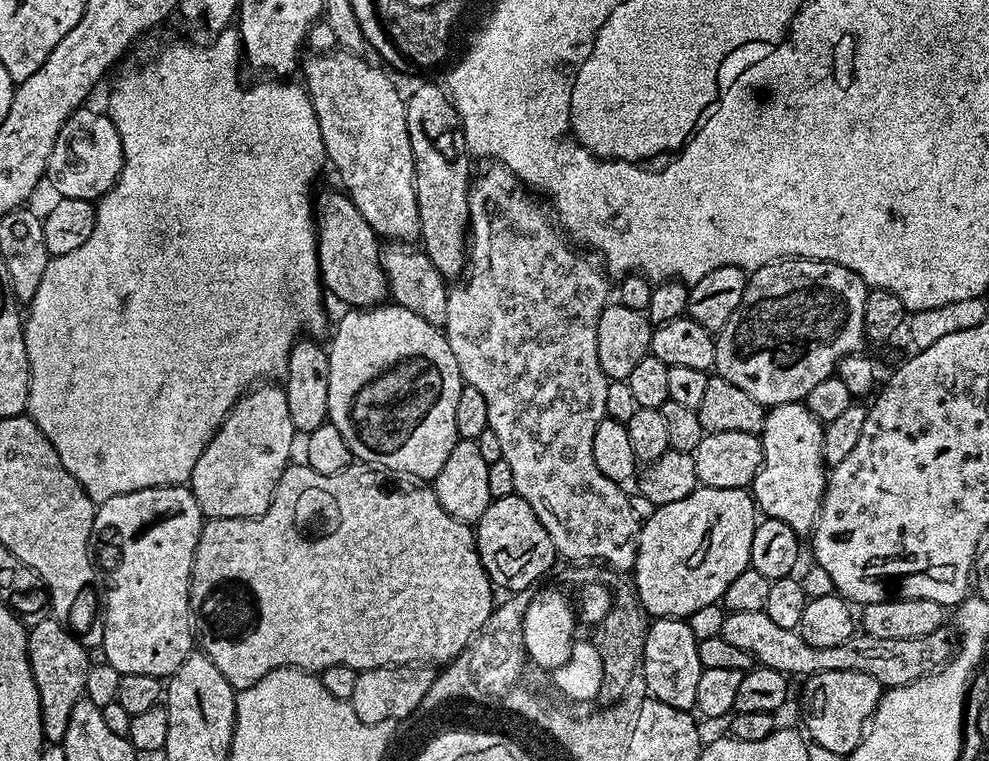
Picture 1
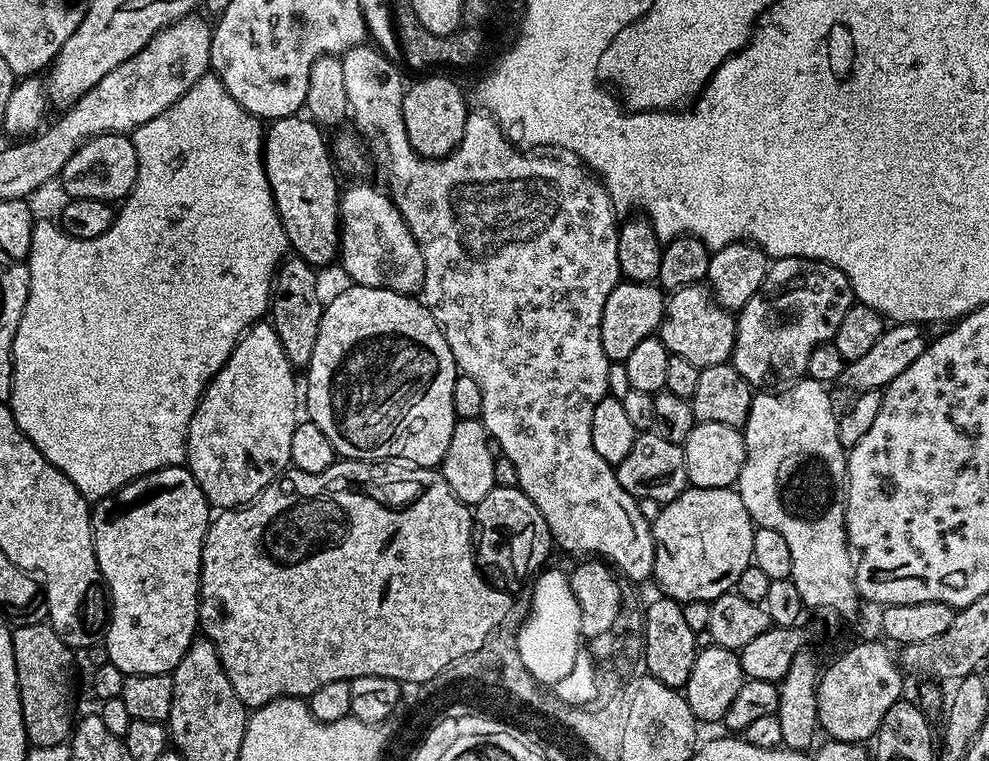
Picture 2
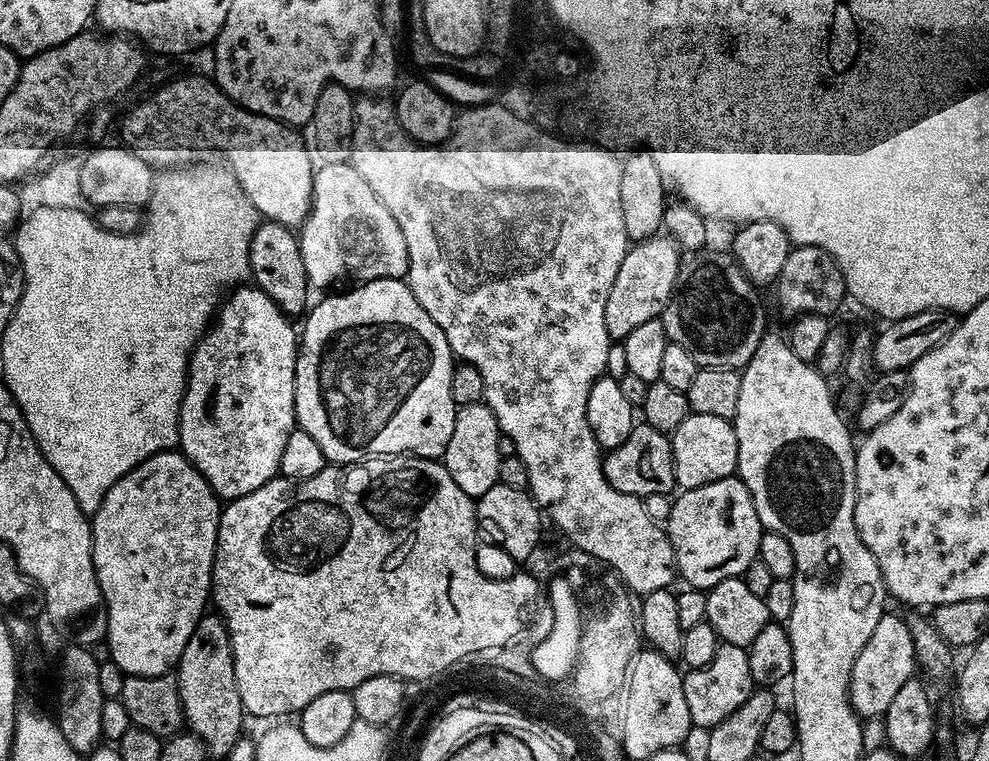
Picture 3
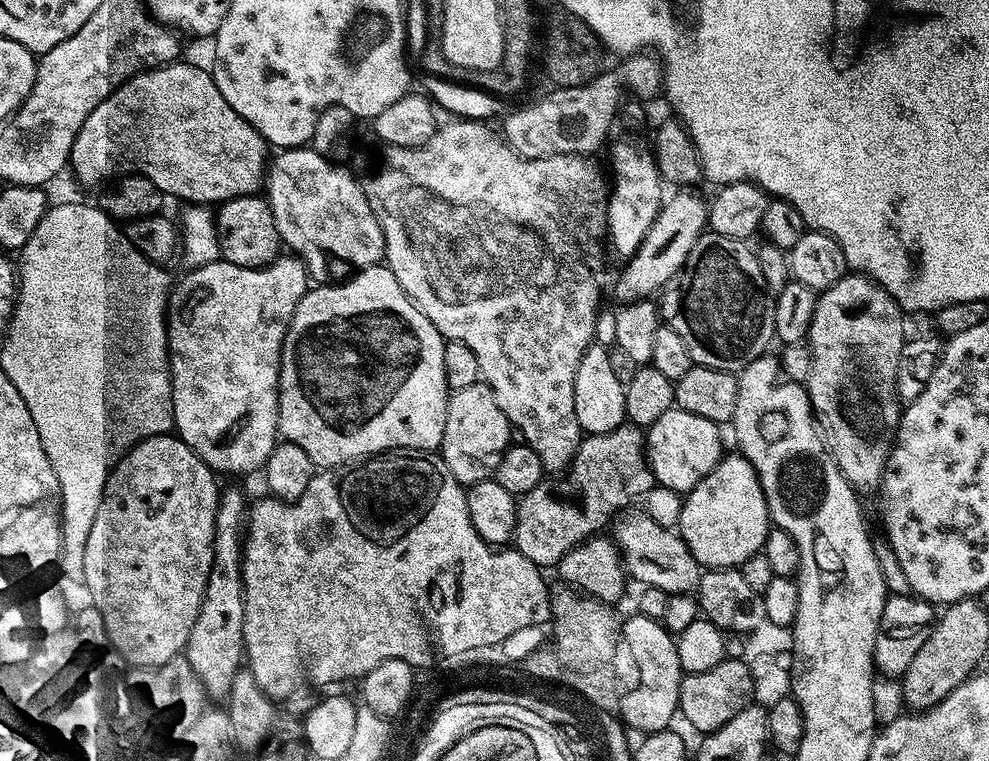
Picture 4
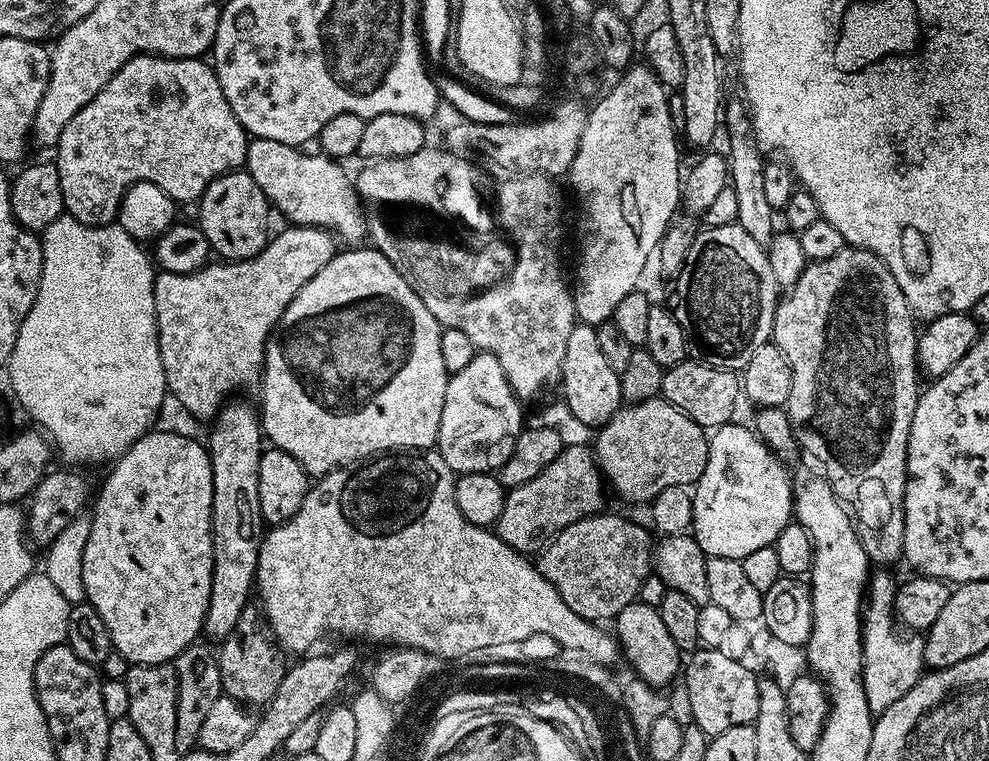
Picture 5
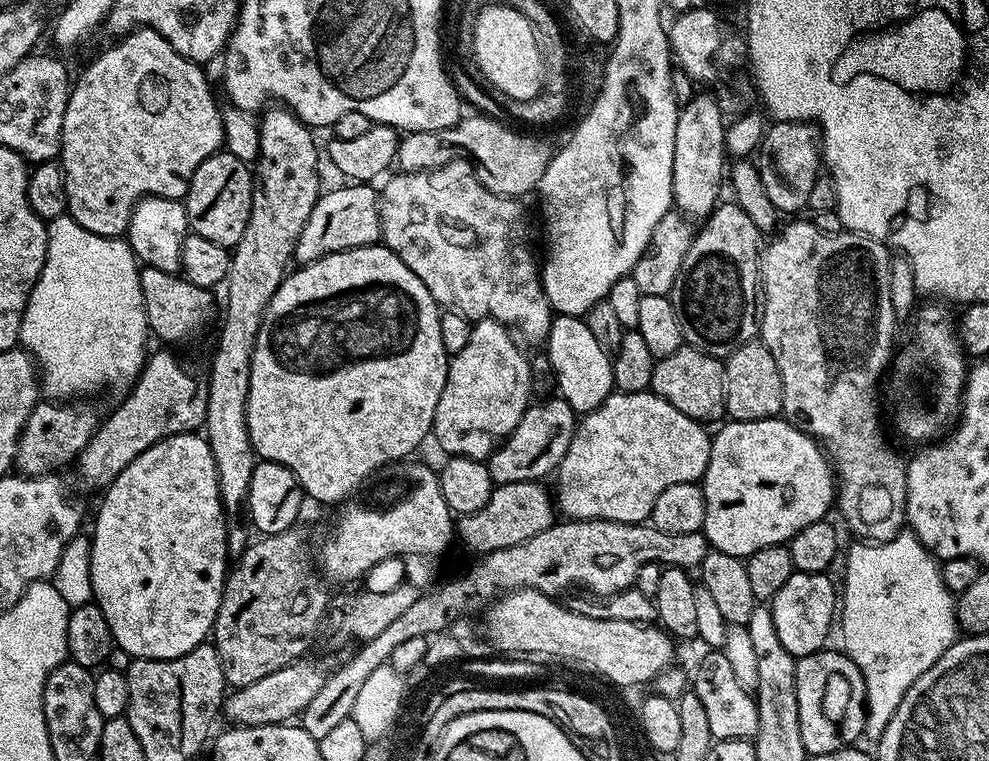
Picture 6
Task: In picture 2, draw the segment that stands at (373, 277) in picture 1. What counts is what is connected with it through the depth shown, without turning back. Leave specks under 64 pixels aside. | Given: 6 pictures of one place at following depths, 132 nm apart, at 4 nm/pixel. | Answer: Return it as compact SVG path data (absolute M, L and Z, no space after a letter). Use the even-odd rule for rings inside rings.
M304 114L287 116L281 120L273 120L267 125L266 135L262 141L264 149L264 172L272 187L272 200L276 204L276 212L288 236L291 251L299 259L313 266L328 264L337 259L340 250L340 198L341 185L336 185L338 169L334 163L330 144L324 141L325 133L315 120Z

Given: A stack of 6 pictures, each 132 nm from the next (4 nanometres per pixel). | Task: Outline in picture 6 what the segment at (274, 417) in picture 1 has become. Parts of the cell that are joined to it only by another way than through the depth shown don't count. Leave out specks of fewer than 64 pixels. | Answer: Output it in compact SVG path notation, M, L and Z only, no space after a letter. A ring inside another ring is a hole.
M352 182L349 188L332 188L323 193L316 201L306 226L296 243L297 265L312 264L332 252L345 252L348 248L364 248L367 244L377 243L380 234L380 202L377 189L368 182ZM144 266L140 268L140 289L151 335L165 340L168 343L165 345L176 346L172 344L194 339L212 316L213 293L207 288L194 286L183 275Z

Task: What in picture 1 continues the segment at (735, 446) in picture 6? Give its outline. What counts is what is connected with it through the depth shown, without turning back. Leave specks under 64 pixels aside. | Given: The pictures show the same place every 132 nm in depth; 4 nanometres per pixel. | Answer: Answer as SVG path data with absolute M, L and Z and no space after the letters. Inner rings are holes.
M698 486L686 498L657 506L654 514L639 525L636 537L634 587L640 607L649 617L687 618L694 610L723 601L726 586L750 567L750 542L758 523L756 501L748 488L706 488Z

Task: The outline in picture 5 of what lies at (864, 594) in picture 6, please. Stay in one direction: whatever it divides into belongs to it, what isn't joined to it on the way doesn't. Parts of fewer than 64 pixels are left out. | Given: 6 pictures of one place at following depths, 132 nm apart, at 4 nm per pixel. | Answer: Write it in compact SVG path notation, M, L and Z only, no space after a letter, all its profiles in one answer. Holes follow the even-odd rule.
M887 571L877 572L880 573L877 576L875 573L867 585L866 607L862 612L862 635L864 637L862 678L866 690L866 702L870 702L870 710L873 714L890 710L890 706L894 706L894 702L898 702L898 698L902 698L906 690L910 690L920 681L926 668L923 639L919 635L905 634L901 631L894 615L897 581L892 581L884 573ZM903 634L908 636L903 636Z

